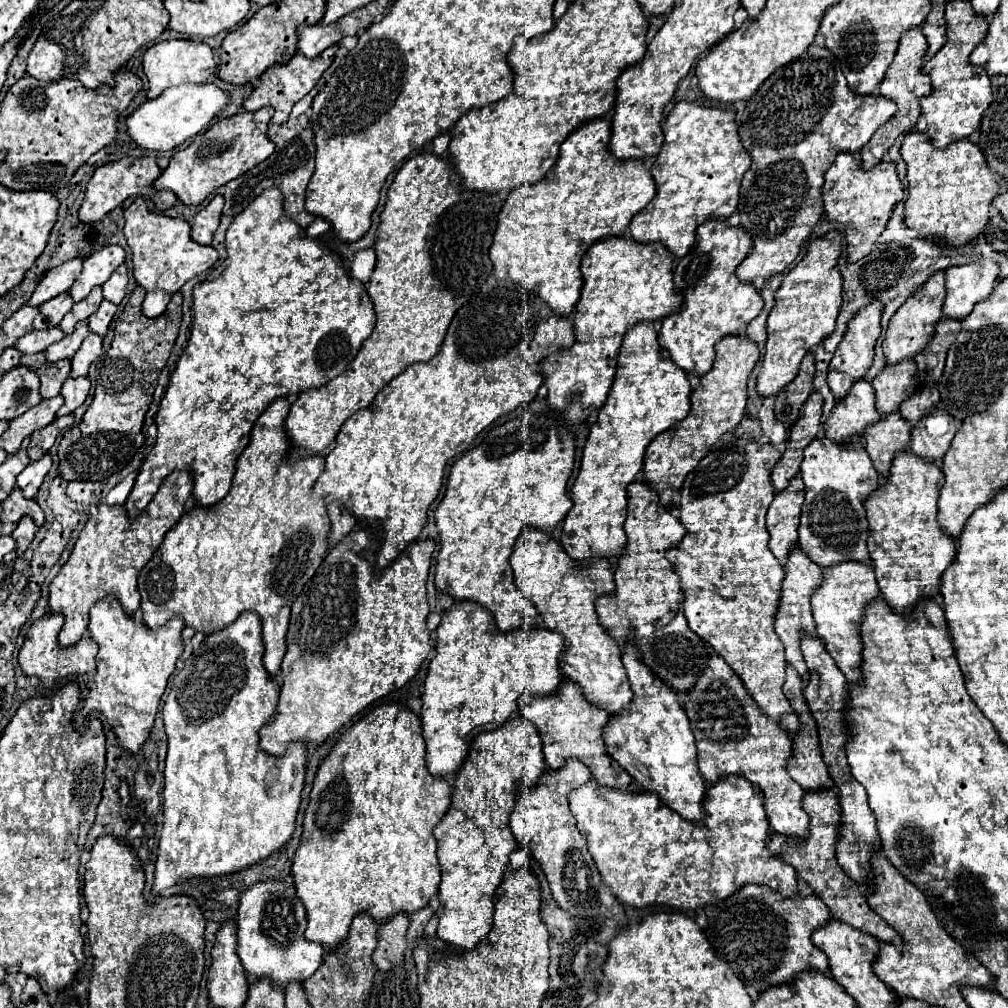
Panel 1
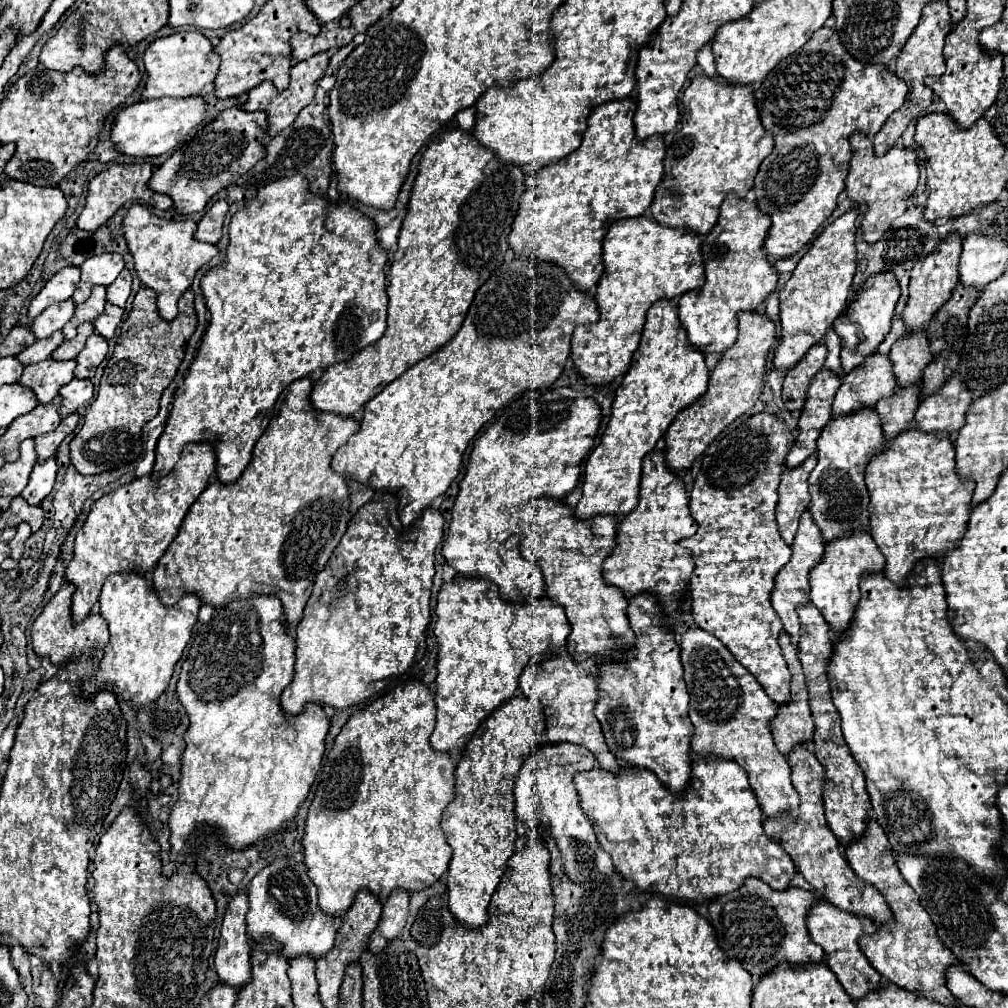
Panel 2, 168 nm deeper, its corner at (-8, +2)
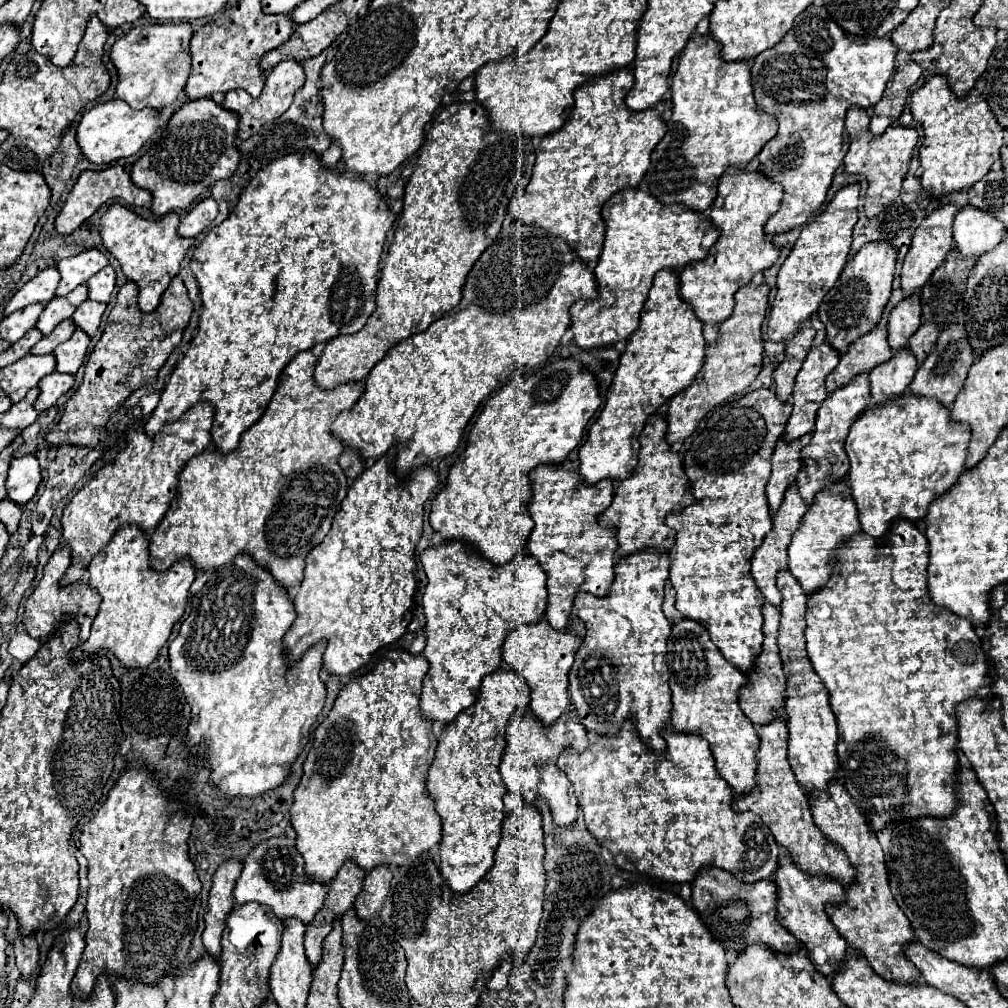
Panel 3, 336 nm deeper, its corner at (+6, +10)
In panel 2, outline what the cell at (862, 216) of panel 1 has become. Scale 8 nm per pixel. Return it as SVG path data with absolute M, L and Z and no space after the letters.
M854 133L854 137L850 137L850 145L852 145L854 157L850 161L846 191L850 199L866 199L868 211L864 213L864 219L862 219L864 241L876 243L886 233L886 229L890 229L892 221L908 209L910 197L914 195L914 189L920 179L918 155L912 147L896 145L886 155L876 157L874 145L864 133Z

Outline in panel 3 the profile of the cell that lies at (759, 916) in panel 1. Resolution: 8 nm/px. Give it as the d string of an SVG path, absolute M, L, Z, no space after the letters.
M702 869L692 883L692 905L712 937L730 953L740 953L754 943L764 943L780 953L796 953L802 947L800 941L788 933L788 929L782 927L776 917L778 887L772 879L742 883L724 869Z

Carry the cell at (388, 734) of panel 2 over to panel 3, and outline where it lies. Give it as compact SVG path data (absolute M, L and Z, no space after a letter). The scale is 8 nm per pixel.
M392 649L374 671L340 689L332 711L318 725L304 761L304 775L294 791L290 815L296 831L294 843L306 863L304 869L320 885L328 885L344 861L354 861L366 873L376 865L404 867L440 843L442 821L426 791L426 775L434 761L438 739L432 733L432 723L420 717L418 707L426 673L428 661L424 657Z

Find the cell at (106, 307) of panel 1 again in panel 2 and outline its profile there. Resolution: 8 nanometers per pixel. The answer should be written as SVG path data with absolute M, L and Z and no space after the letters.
M108 303L106 309L104 309L104 313L94 321L96 331L98 331L104 339L112 339L114 333L116 333L116 327L118 327L120 321L122 321L122 315L124 315L124 309Z

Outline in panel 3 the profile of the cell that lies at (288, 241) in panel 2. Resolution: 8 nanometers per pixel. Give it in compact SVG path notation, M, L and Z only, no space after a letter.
M290 153L272 161L242 191L228 219L216 225L196 247L190 269L198 281L202 315L198 333L182 361L174 367L160 403L144 423L148 437L164 425L180 421L200 401L214 405L212 441L218 453L236 449L240 435L266 411L282 369L300 353L338 335L360 331L374 311L380 255L392 227L392 213L384 197L362 177L322 169L312 153Z

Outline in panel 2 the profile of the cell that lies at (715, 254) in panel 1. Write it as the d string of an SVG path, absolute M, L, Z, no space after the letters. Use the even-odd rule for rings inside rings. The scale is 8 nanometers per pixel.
M726 197L720 207L720 217L714 229L704 237L702 257L706 263L706 283L678 299L678 317L692 345L702 353L724 353L734 345L738 335L738 313L754 311L776 289L778 271L764 253L764 241L770 231L770 217L756 203L736 197ZM716 231L720 235L716 237Z

